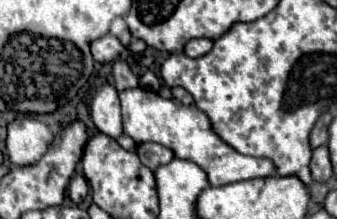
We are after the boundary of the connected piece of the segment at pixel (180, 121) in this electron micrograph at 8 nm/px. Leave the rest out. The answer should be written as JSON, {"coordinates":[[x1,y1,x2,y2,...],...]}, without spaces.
{"coordinates":[[140,86,122,90,120,102,122,102,122,118,124,118,126,136,130,136,136,144,144,144,144,142,162,144,170,148,176,154,176,158,198,164,206,172,210,186,224,186,232,182,266,178,266,176,276,174,276,166,274,162,270,162,270,158,244,156,238,150,234,150,230,144,226,144,214,132,210,118,194,104,184,106,174,100,164,100,158,92,150,88,140,88]]}

